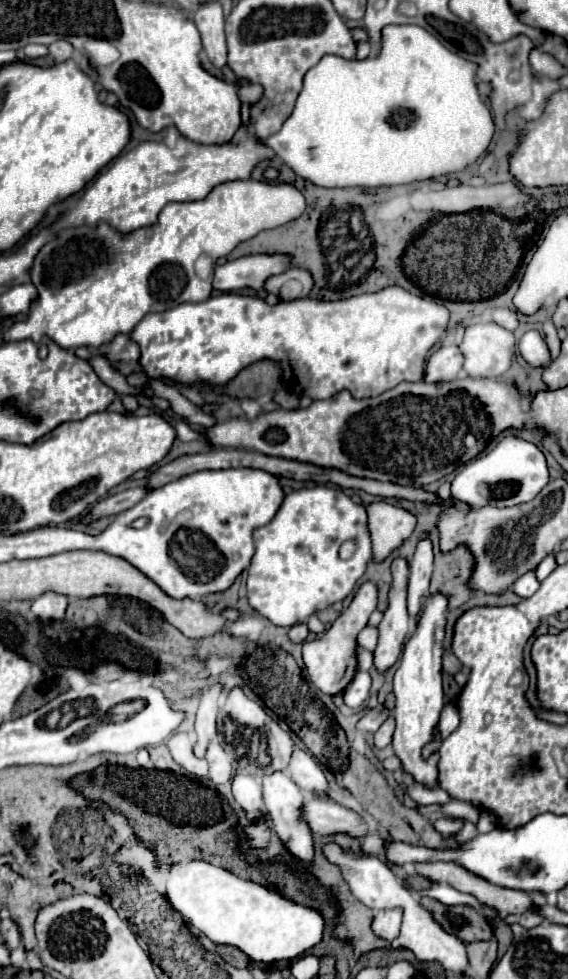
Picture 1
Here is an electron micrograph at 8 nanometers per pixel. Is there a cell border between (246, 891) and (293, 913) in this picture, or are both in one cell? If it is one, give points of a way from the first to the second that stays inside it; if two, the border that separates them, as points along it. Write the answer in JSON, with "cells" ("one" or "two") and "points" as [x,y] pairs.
{"cells":"one","points":[[270,900]]}

